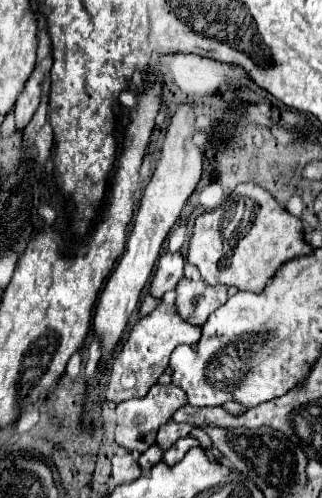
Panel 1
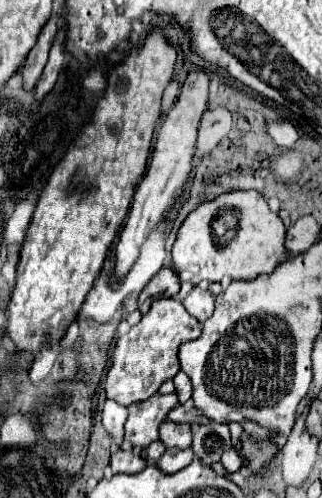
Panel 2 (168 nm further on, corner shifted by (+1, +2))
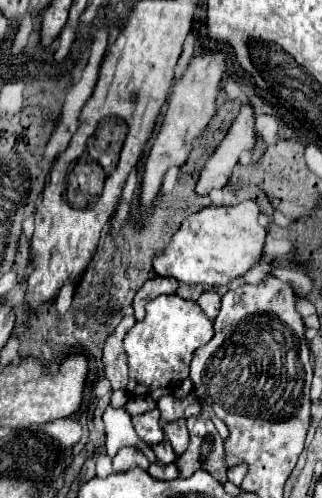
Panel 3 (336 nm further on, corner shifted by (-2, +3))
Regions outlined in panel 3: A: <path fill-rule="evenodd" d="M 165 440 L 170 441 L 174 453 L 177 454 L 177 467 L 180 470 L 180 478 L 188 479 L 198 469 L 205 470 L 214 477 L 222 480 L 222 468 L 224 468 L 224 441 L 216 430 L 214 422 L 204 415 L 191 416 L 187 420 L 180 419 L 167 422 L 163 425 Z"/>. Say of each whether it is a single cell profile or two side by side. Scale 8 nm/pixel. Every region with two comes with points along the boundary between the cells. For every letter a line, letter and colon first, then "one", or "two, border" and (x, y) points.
A: two, border (187, 420), (186, 426), (189, 441), (187, 447), (178, 456)

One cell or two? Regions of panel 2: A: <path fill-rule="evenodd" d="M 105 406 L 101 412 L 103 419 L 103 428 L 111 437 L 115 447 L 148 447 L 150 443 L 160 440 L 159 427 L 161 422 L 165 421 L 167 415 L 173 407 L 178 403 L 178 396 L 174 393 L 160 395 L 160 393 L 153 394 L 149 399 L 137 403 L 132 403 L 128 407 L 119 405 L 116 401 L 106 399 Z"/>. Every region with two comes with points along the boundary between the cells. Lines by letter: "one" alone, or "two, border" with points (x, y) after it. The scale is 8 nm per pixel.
A: two, border (127, 407), (127, 418), (123, 425), (124, 444)

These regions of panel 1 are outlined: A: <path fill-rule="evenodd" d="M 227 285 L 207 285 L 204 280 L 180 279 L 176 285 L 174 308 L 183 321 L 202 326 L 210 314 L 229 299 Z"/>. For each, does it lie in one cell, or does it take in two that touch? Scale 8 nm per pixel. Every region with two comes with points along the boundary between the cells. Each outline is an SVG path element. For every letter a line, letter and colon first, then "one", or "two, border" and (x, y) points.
A: one

